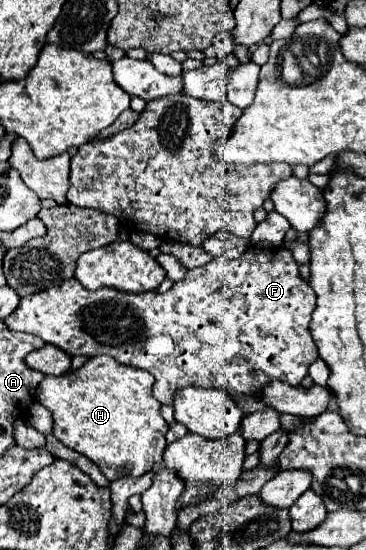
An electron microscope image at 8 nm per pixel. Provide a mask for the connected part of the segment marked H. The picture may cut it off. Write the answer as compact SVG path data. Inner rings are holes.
M108 356L90 358L78 372L68 372L64 376L46 376L36 390L36 400L52 412L54 436L68 448L90 458L102 474L112 482L124 476L142 476L152 468L162 464L162 454L166 450L166 430L168 424L160 416L160 402L152 396L154 378L146 370L116 364Z

